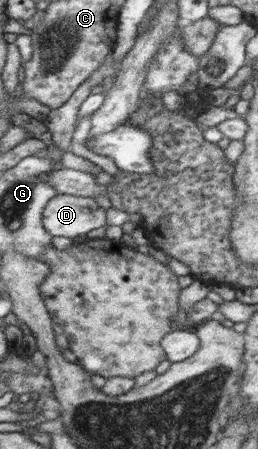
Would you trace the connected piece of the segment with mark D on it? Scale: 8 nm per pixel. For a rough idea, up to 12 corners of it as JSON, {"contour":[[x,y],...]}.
{"contour":[[57,194],[42,225],[52,237],[77,238],[107,225],[91,197]]}

